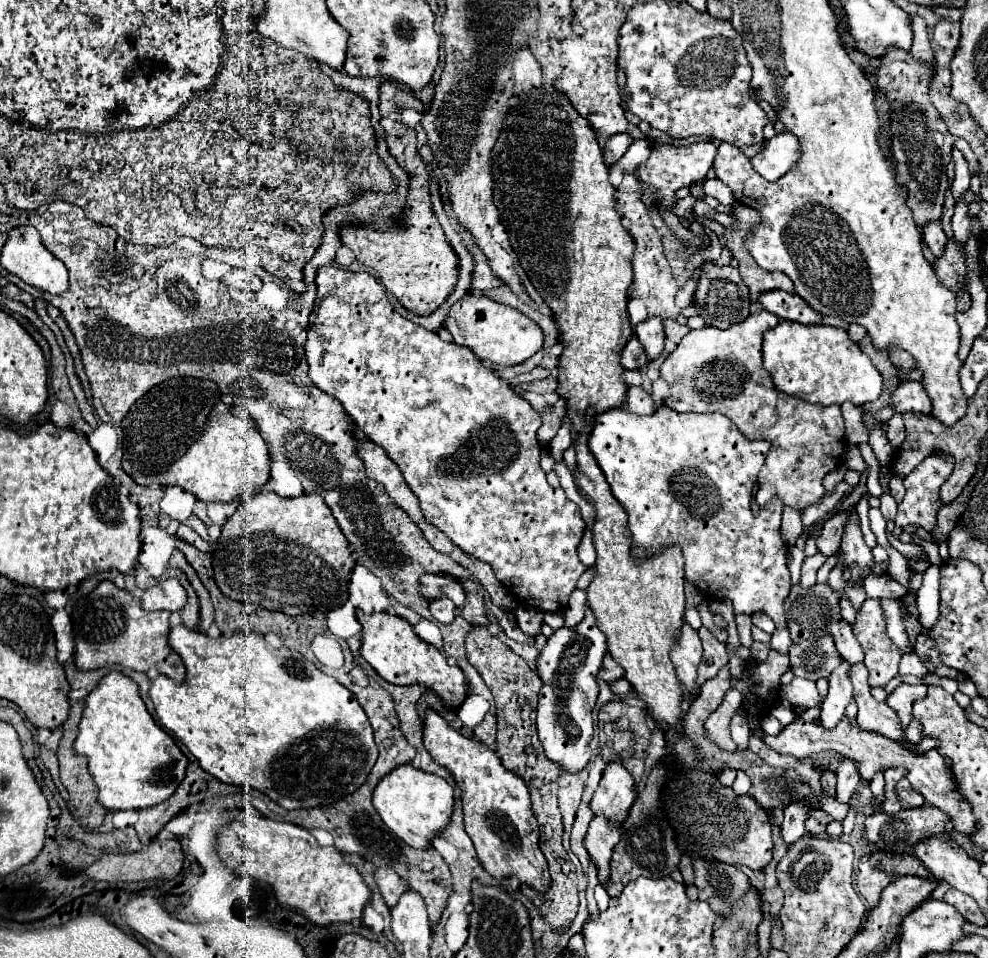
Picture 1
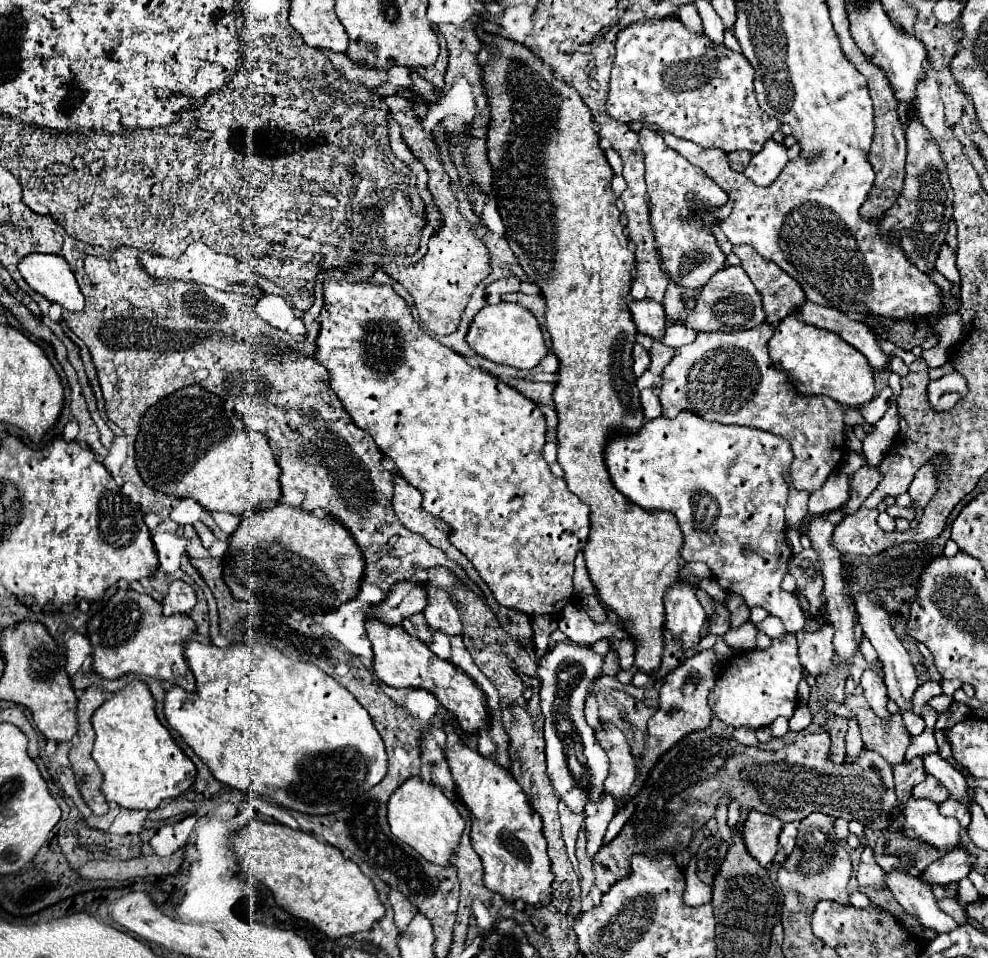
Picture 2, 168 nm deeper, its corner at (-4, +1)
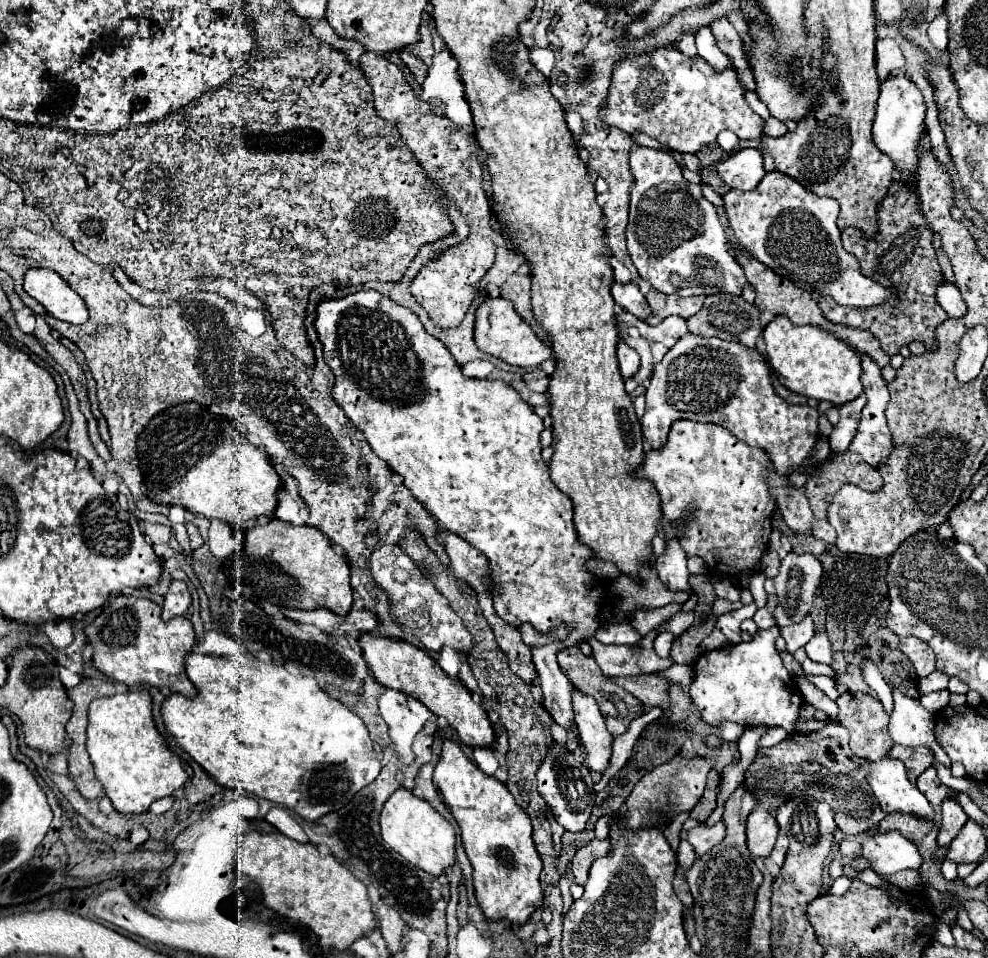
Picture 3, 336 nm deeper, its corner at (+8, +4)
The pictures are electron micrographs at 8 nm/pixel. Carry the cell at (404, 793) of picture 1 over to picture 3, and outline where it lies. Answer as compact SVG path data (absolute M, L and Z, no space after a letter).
M397 788L385 802L381 816L381 838L413 866L439 876L445 866L455 862L455 828L427 800L415 796L407 788Z

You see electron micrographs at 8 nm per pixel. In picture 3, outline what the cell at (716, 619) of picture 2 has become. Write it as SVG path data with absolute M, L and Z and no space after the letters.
M751 604L751 606L739 608L739 610L733 610L733 612L729 612L729 614L721 614L721 616L717 616L715 628L719 628L719 630L727 636L727 640L729 640L731 644L739 644L739 642L741 642L741 638L739 638L739 634L741 634L739 624L741 624L743 620L747 620L747 618L753 618L755 610L757 610L757 606Z

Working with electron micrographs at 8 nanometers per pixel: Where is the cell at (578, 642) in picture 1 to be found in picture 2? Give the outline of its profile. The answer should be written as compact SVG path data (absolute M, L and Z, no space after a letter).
M557 643L539 661L541 679L541 709L545 715L545 753L547 775L559 799L573 811L581 813L589 801L599 801L603 795L603 781L609 773L609 761L603 749L595 741L593 729L585 723L585 697L593 685L593 679L603 667L603 655L597 655L591 647L577 643Z

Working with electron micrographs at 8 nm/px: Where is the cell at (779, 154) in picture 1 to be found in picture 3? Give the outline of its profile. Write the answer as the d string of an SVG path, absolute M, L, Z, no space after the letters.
M755 148L739 150L737 154L721 162L717 166L717 172L729 188L753 190L765 174L763 154L759 154L759 150Z

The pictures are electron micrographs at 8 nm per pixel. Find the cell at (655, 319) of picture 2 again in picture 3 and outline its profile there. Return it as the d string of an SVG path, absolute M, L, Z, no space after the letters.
M615 282L611 288L611 294L621 310L625 310L641 320L645 320L651 314L649 304L647 304L645 296L639 292L639 286L635 282L627 282L627 284Z

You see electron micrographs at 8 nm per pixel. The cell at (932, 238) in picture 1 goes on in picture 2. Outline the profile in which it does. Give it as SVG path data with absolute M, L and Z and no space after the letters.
M941 245L941 251L939 251L939 257L937 257L937 271L941 275L945 275L947 281L951 281L953 285L959 285L961 287L961 277L959 277L959 271L957 271L957 265L955 265L955 253L953 249L949 249L949 245Z

